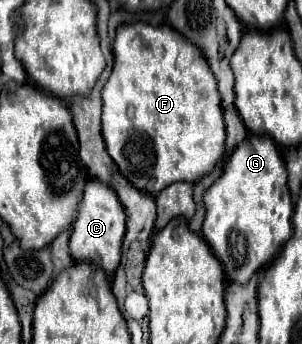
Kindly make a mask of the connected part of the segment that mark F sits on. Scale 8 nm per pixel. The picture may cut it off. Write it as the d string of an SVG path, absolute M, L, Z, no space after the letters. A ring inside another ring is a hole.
M136 23L136 25L120 25L116 31L116 39L114 39L114 69L102 89L102 137L106 143L106 151L108 155L114 159L114 163L118 165L120 173L140 191L156 195L162 189L166 189L168 185L176 183L176 181L188 181L194 183L198 179L202 179L204 175L208 175L214 165L218 163L218 159L222 159L224 155L224 119L222 119L222 107L220 107L220 93L218 93L218 81L214 77L214 73L208 69L208 63L204 61L200 49L196 49L196 45L192 45L192 41L188 41L186 37L180 37L180 33L176 33L176 29L162 25L162 27L152 27L146 23Z

